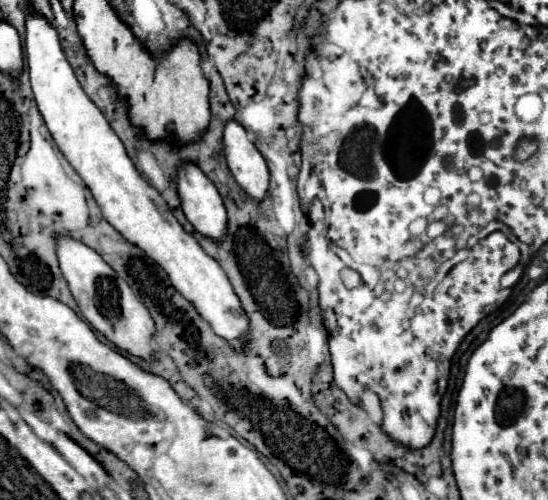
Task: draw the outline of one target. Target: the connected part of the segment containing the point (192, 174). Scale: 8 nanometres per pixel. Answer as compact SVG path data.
M191 162L179 170L179 198L187 220L199 234L211 240L223 240L227 234L223 200L215 184Z

